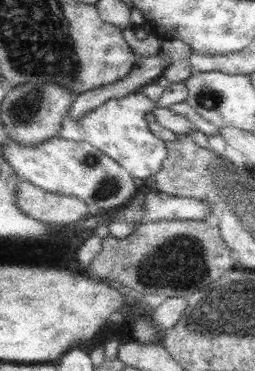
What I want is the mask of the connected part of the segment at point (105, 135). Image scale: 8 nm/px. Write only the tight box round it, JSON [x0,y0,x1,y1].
[60,91,168,178]

